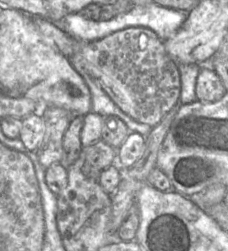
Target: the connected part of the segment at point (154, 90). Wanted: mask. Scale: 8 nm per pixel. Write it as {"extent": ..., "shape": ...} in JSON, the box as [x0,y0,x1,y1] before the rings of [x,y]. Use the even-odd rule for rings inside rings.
{"extent":[33,18,179,127],"shape":[[[33,18],[38,30],[53,47],[70,62],[80,61],[116,105],[137,122],[154,127],[179,102],[179,64],[167,53],[164,41],[150,28],[129,27],[100,40],[83,42],[67,34],[56,22]]]}

